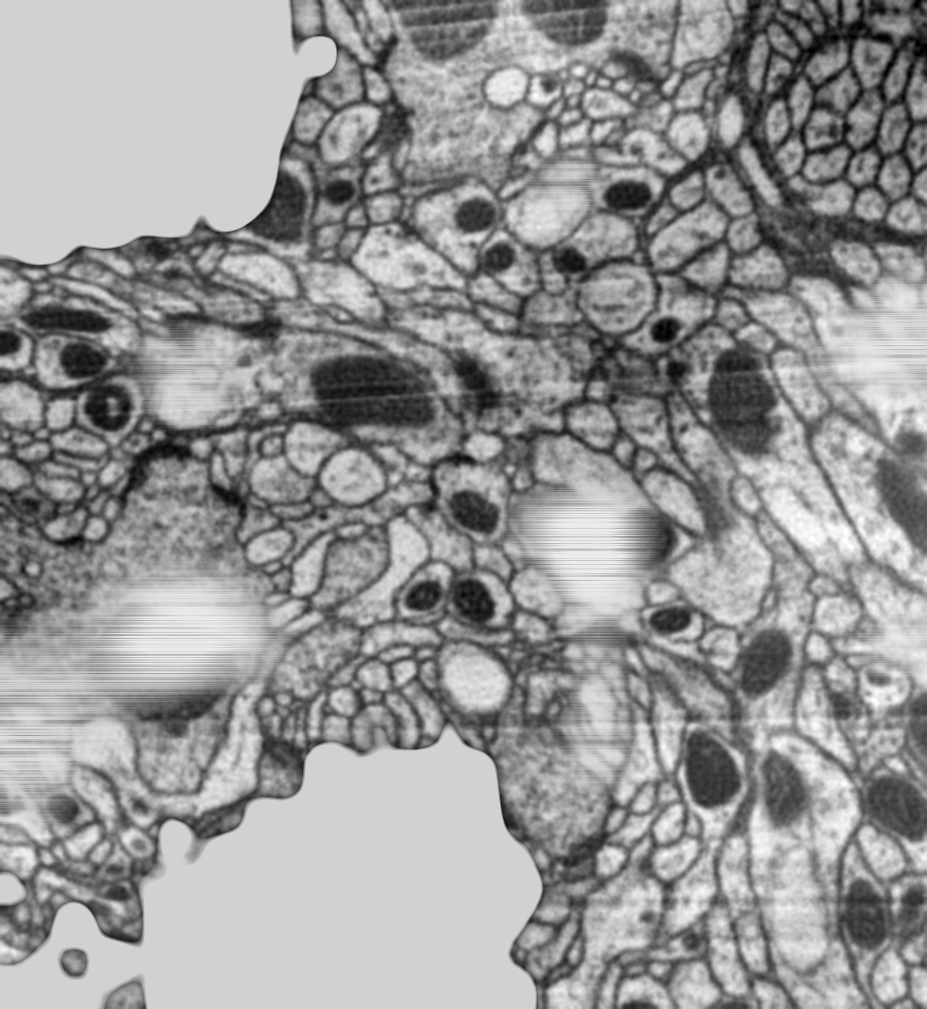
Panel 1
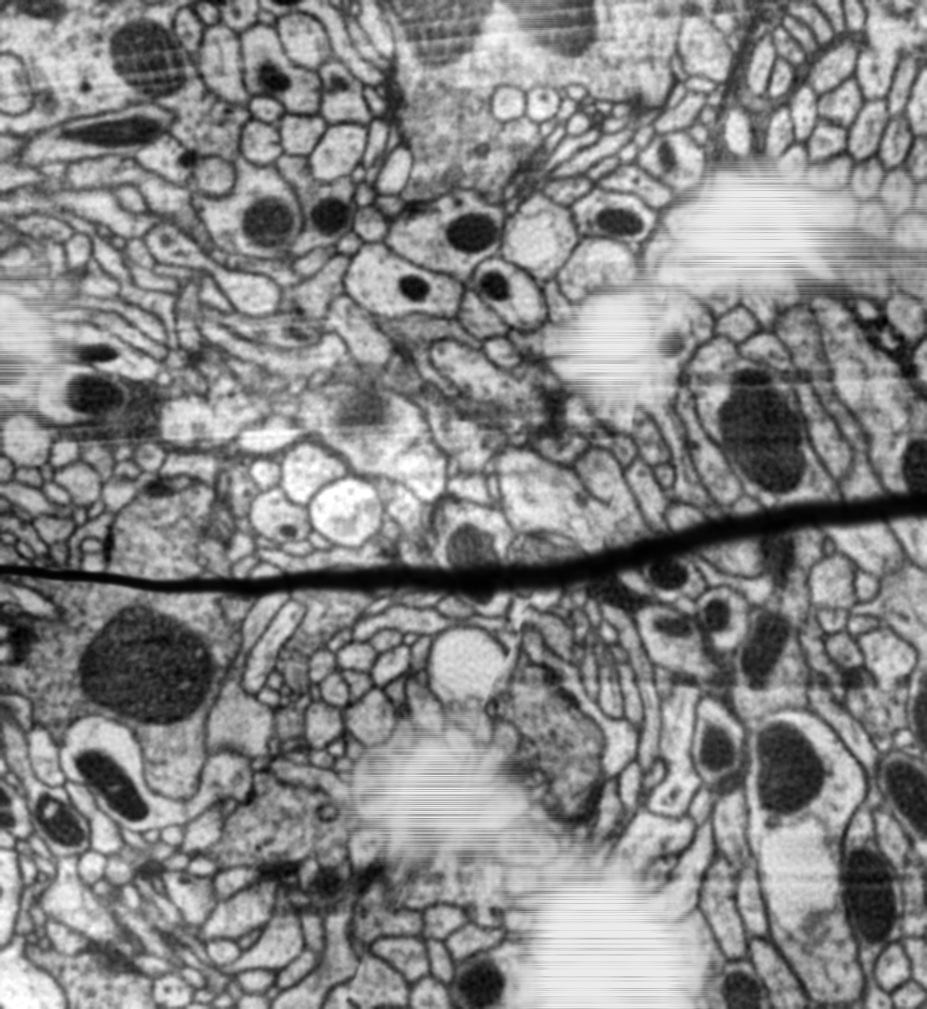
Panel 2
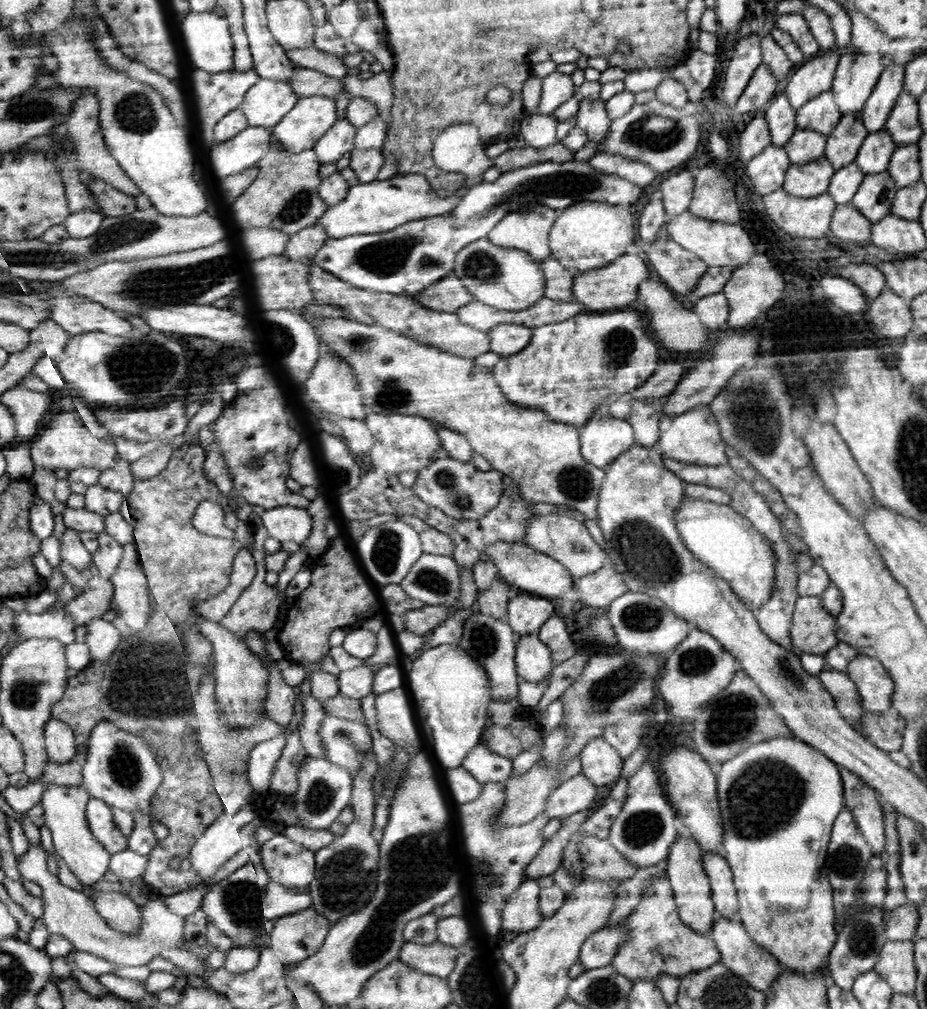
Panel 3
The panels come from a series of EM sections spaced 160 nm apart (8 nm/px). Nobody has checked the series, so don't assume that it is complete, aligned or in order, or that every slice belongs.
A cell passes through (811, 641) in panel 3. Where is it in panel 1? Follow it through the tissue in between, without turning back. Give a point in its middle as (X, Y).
(835, 617)

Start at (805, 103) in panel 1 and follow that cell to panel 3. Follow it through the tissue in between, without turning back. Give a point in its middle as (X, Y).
(782, 122)

